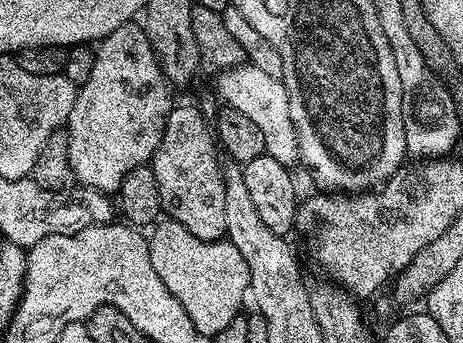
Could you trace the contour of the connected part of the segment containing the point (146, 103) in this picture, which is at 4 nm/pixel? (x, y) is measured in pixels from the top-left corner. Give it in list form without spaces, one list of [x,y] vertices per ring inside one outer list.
[[[127,24],[116,28],[116,32],[97,43],[92,76],[88,76],[84,85],[77,87],[78,95],[64,127],[68,132],[68,158],[72,160],[75,179],[83,187],[100,190],[107,196],[113,195],[120,190],[126,174],[153,159],[172,109],[170,90],[171,83],[162,73],[162,65],[141,25]]]

